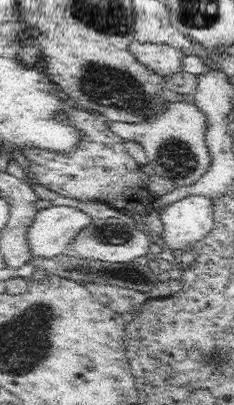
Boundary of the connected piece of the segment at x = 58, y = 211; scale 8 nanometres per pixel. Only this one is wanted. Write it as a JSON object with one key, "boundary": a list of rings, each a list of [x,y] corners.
{"boundary":[[[54,205],[38,211],[26,235],[32,257],[51,258],[68,252],[76,235],[90,221],[90,215],[76,207]]]}

